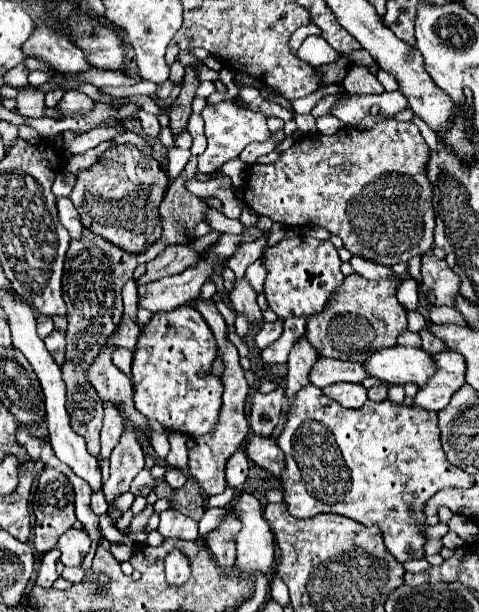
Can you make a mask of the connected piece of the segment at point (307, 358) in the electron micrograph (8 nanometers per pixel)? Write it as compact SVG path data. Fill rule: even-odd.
M306 335L300 341L296 341L296 345L292 347L292 353L288 355L286 395L288 395L290 401L294 401L296 389L302 389L304 385L308 385L308 371L312 369L312 365L316 363L316 359L318 359L318 353L310 345L310 341L306 339Z

